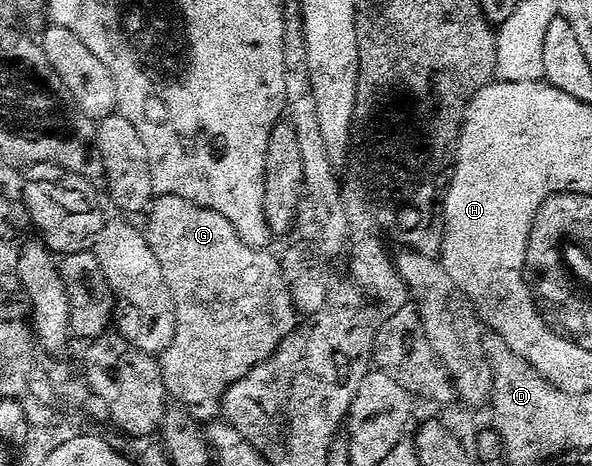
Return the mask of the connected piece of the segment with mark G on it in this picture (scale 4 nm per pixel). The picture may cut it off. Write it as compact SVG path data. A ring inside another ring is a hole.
M157 196L154 204L151 206L151 213L152 218L148 221L146 236L150 247L154 251L154 255L158 255L158 259L162 263L162 271L166 275L166 281L176 304L176 334L174 335L174 343L170 343L168 350L159 358L160 370L168 388L168 396L173 402L179 403L184 407L208 405L211 401L219 402L223 398L225 391L230 387L234 387L234 383L246 379L263 361L275 355L281 343L295 331L298 324L298 314L294 307L294 299L292 298L292 286L287 273L284 272L281 258L277 254L275 257L272 251L268 249L255 249L247 245L238 235L234 223L230 223L230 219L218 215L218 211L210 211L190 199Z

